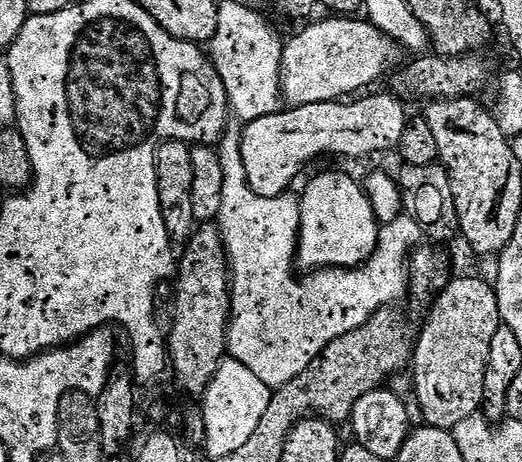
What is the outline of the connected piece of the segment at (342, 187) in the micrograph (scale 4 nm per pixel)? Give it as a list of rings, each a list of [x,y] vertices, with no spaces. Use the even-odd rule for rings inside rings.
[[[324,171],[321,175],[316,175],[304,187],[304,195],[299,196],[300,201],[300,241],[296,245],[295,262],[300,263],[304,267],[312,267],[308,269],[355,269],[362,266],[366,260],[376,252],[376,245],[380,241],[381,224],[376,221],[376,214],[370,205],[368,195],[364,192],[363,186],[359,182],[355,183],[348,175],[343,175],[340,171]]]

